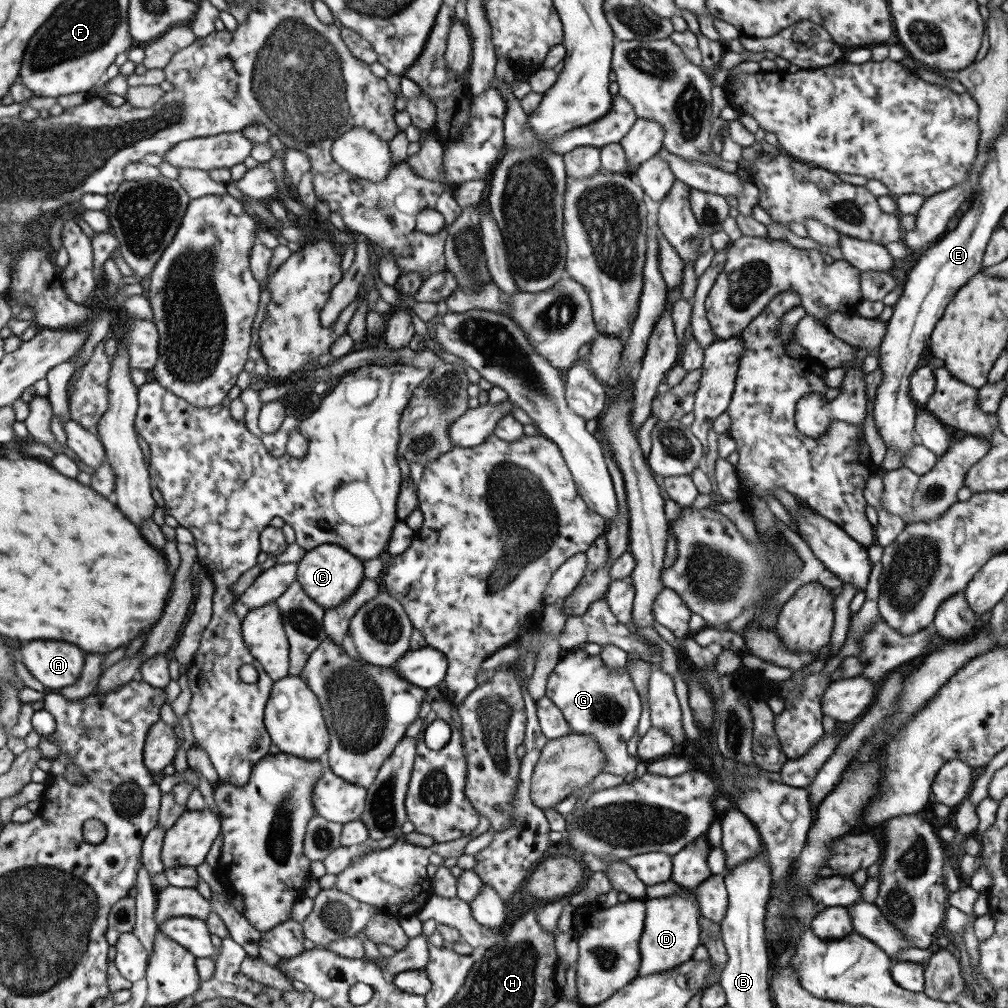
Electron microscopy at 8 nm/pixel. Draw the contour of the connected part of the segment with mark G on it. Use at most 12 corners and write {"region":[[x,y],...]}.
{"region":[[617,646],[566,652],[544,696],[624,776],[640,701]]}

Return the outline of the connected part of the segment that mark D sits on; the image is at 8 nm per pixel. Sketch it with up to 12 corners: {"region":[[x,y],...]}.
{"region":[[694,889],[644,898],[637,975],[673,969],[699,946]]}

